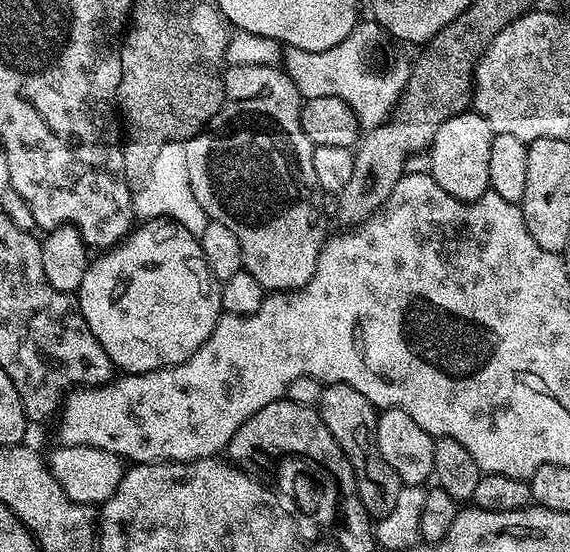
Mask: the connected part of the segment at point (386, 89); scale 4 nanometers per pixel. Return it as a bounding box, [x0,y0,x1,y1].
[281,20,411,127]

